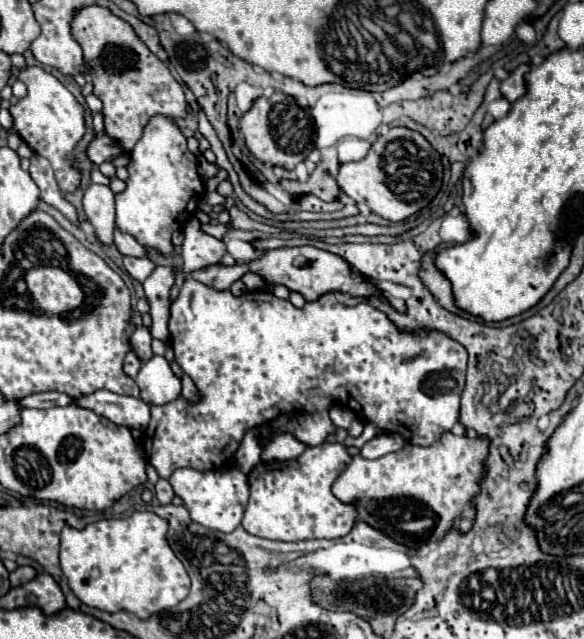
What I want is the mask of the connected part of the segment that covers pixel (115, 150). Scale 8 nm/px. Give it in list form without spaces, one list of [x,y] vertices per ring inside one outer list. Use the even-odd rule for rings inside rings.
[[[96,136],[90,144],[88,144],[88,148],[86,148],[86,156],[88,156],[88,160],[92,162],[92,164],[102,164],[102,162],[108,162],[110,158],[114,158],[114,156],[118,156],[118,154],[124,154],[114,142],[112,142],[112,138],[108,138],[108,136]]]

